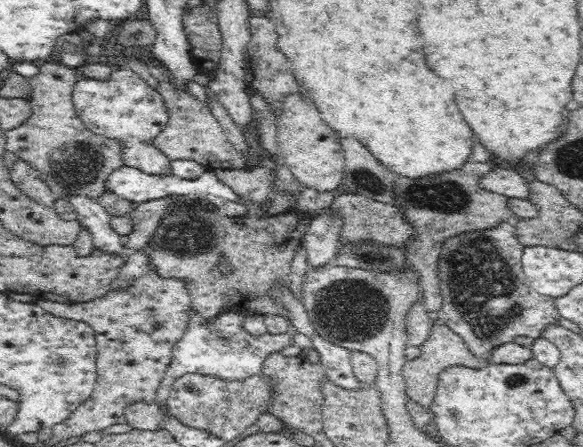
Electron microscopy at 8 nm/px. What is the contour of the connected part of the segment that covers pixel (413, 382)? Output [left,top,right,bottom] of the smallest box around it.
[402,324,482,406]

